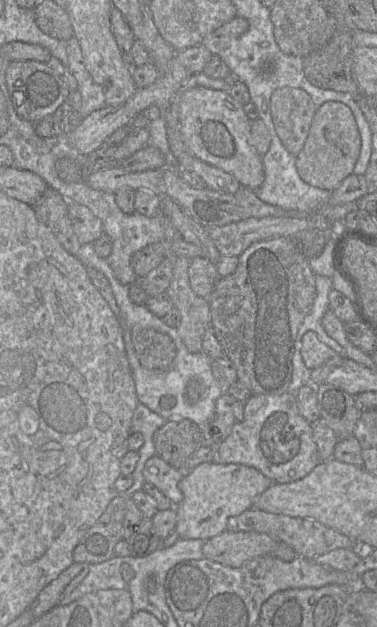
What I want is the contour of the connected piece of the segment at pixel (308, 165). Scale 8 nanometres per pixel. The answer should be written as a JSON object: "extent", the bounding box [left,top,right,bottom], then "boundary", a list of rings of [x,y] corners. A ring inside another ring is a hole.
{"extent":[295,101,361,191],"boundary":[[[327,101],[317,108],[304,146],[295,156],[298,174],[311,186],[333,191],[353,173],[360,149],[361,136],[351,109],[342,102]]]}

